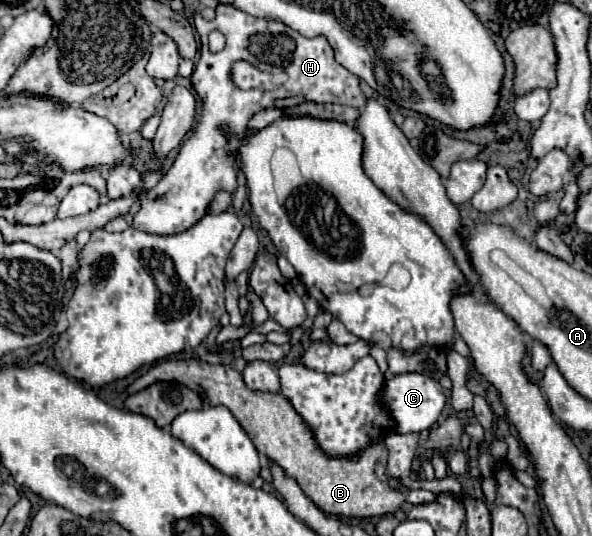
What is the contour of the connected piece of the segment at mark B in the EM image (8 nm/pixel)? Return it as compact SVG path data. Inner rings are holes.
M192 357L192 359L166 359L162 363L156 363L150 371L146 371L144 375L140 375L134 383L128 385L128 393L138 393L140 389L146 389L148 385L154 385L156 381L176 381L192 391L196 391L202 401L206 405L224 405L230 409L230 413L236 417L236 421L242 425L242 429L246 431L246 435L252 439L252 443L256 445L256 449L260 451L260 455L268 457L270 461L274 461L276 465L280 465L286 475L294 477L298 481L298 485L302 487L302 491L328 515L346 515L346 517L382 517L382 515L390 515L396 513L400 509L400 505L404 503L402 491L394 489L388 481L386 475L386 461L388 461L388 449L384 439L380 441L372 441L368 445L368 449L360 451L356 457L328 457L328 453L324 453L324 449L320 449L320 443L316 441L316 435L312 433L312 429L308 429L308 423L304 421L304 417L300 417L300 413L296 413L296 409L292 409L292 403L280 395L280 393L260 393L260 391L252 391L246 387L242 375L232 369L230 365L208 365L202 363L200 359Z

